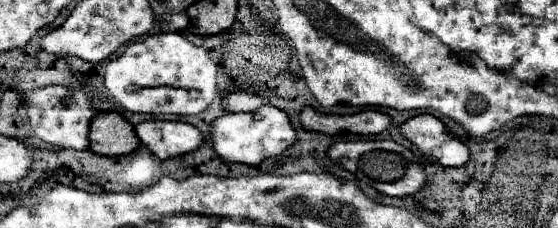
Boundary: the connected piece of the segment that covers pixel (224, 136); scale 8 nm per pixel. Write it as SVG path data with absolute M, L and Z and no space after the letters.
M265 106L263 118L259 120L255 118L253 112L225 114L211 124L211 134L213 134L215 152L223 162L241 162L251 166L257 166L265 158L279 156L281 152L285 152L285 148L289 148L297 140L297 134L289 122L289 116L275 106Z

